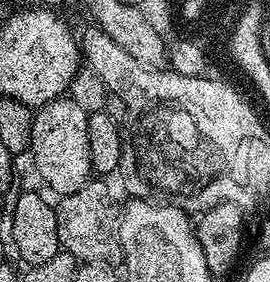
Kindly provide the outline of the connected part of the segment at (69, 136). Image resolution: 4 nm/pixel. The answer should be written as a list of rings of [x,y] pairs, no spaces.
[[[62,95],[49,105],[42,105],[33,114],[29,153],[33,165],[45,185],[56,195],[79,191],[91,180],[91,147],[87,147],[87,123],[89,114],[68,95]]]

